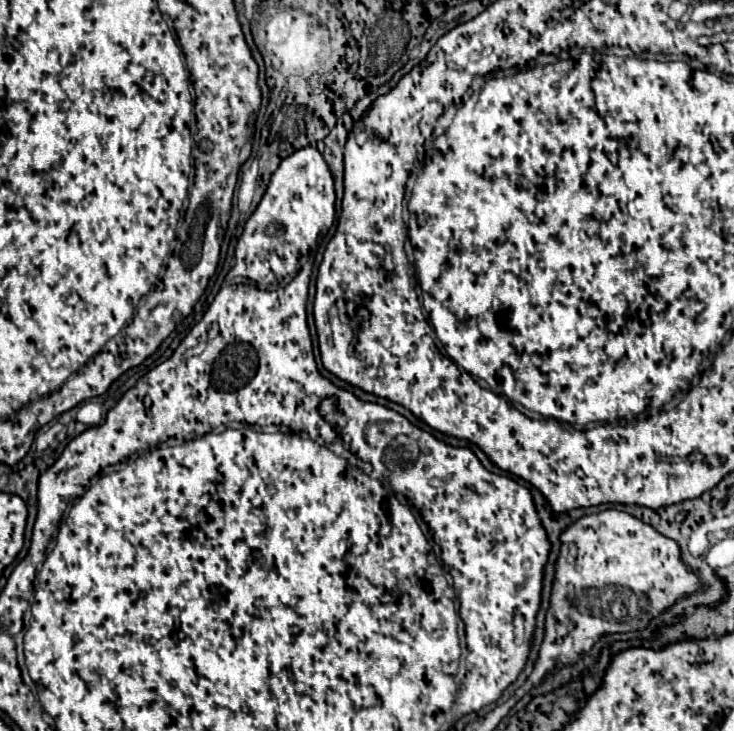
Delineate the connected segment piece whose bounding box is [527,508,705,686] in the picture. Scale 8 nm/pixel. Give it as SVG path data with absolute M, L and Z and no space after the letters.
M611 508L579 518L561 534L561 542L551 608L547 612L547 634L535 672L527 680L533 686L553 672L559 660L563 666L571 666L607 634L645 630L655 616L675 602L705 588L701 574L681 560L681 548L675 540L621 510Z

